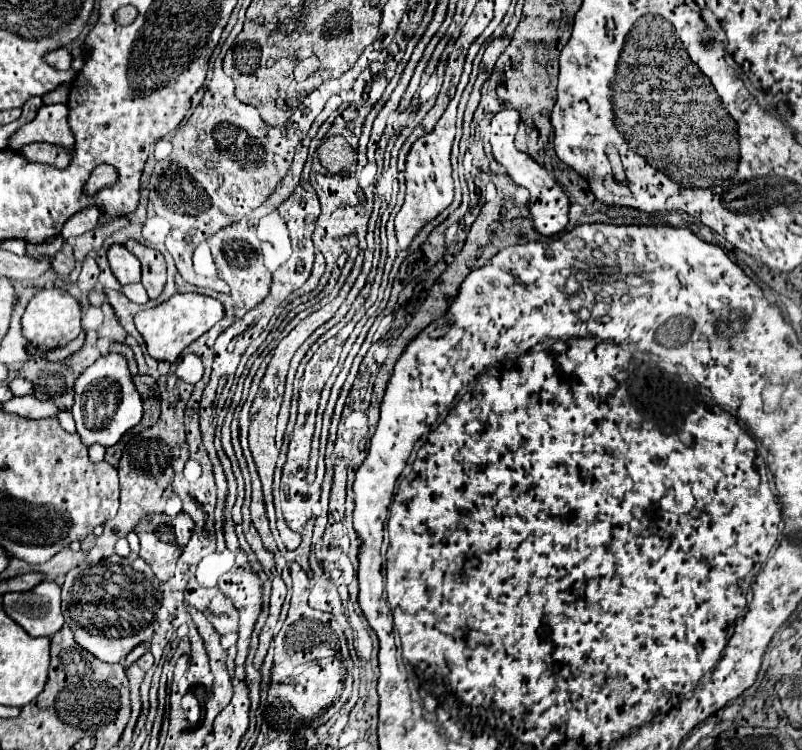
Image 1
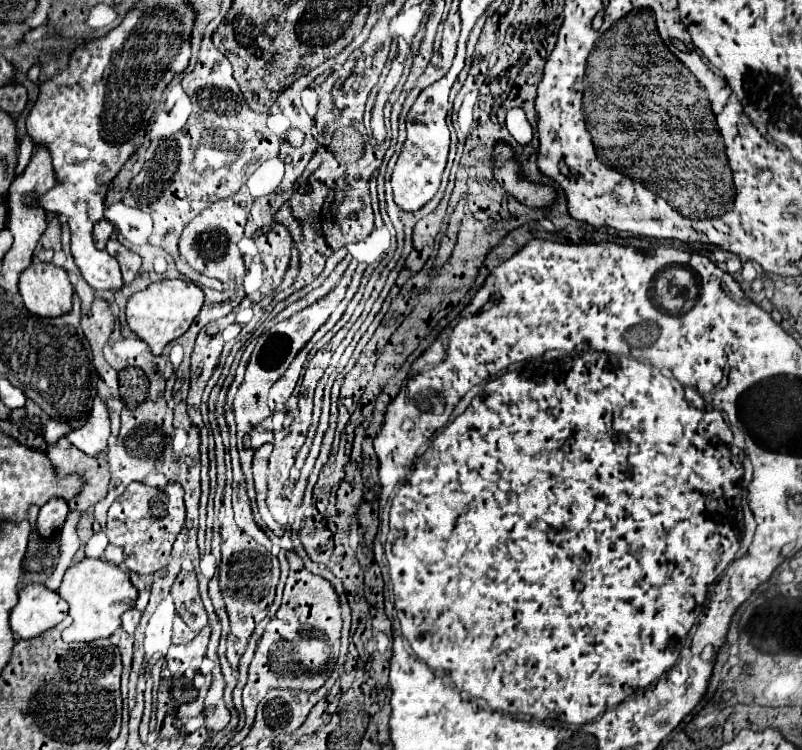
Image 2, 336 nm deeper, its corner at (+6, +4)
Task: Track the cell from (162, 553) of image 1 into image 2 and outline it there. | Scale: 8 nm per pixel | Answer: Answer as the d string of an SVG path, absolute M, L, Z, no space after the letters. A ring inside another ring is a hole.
M132 483L110 505L106 535L112 545L124 549L124 565L138 575L156 573L168 565L170 549L184 525L184 489L180 483L170 483L166 489L154 489L142 483Z

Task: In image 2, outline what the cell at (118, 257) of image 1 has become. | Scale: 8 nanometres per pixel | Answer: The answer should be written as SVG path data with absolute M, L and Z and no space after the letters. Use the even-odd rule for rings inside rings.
M102 219L102 221L98 221L94 225L94 243L96 243L96 249L100 249L100 251L106 249L106 241L112 235L112 231L114 231L114 227L106 219Z

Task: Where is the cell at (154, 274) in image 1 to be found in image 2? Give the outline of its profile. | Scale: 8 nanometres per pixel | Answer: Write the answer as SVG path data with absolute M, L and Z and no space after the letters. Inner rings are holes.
M110 239L108 245L106 245L106 251L118 259L120 263L120 269L122 269L122 277L124 277L124 283L132 283L136 279L136 275L140 273L140 267L142 267L142 259L140 255L136 255L134 251L126 249L124 245L120 245L116 239Z

